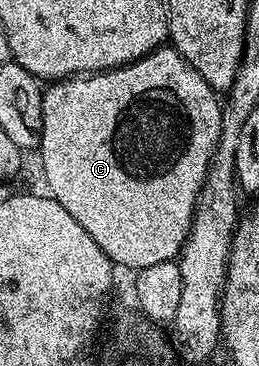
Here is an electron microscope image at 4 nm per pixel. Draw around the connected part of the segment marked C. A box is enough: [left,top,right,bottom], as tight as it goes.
[43,46,224,270]

